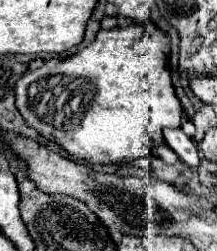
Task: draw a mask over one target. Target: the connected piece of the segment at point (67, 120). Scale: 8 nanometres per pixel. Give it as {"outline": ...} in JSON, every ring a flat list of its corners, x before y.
{"outline":[[132,23,128,27,100,29,96,39,76,55,70,55,66,59,50,59,40,69,20,77,16,83,16,107,28,127,36,129,48,141,58,143,74,159,94,165,130,163,138,157,148,155,152,147,163,144,162,129,172,127,164,129,166,143,186,165,196,167,200,161,196,143,182,129,174,129,180,125,182,105,174,93,174,85,170,79,170,69,166,61,168,51,170,39,152,23]]}

